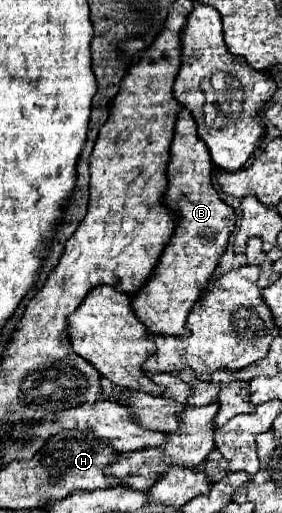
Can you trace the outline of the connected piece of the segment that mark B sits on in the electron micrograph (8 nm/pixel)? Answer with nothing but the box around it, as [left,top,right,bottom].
[132,109,236,337]

